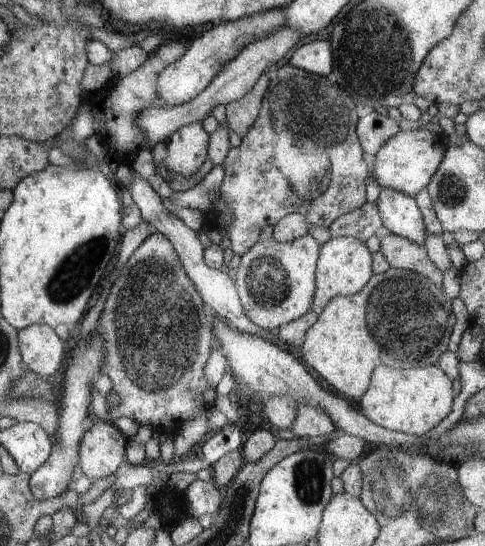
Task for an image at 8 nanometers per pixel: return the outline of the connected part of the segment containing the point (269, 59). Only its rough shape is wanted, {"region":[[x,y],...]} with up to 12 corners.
{"region":[[303,34],[250,41],[190,102],[137,118],[149,148],[248,94]]}

